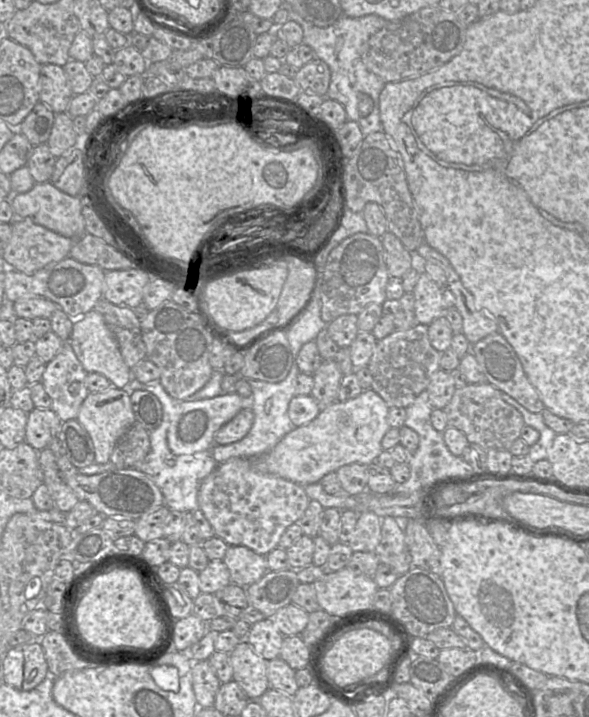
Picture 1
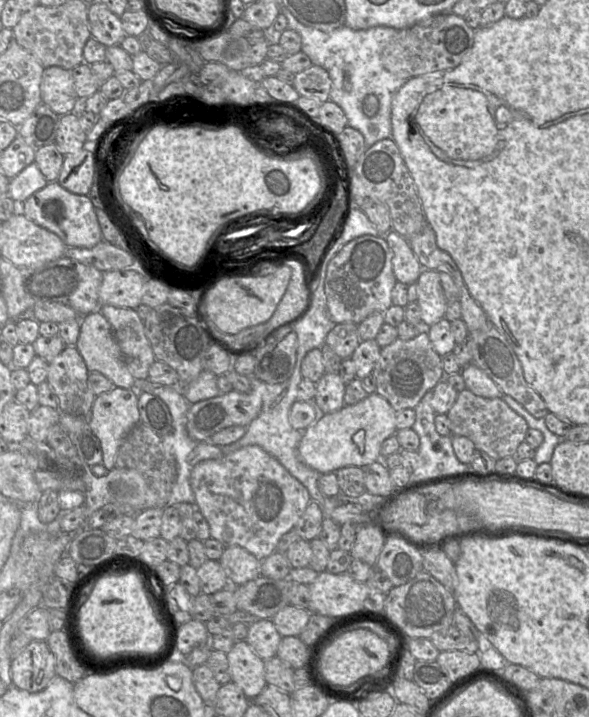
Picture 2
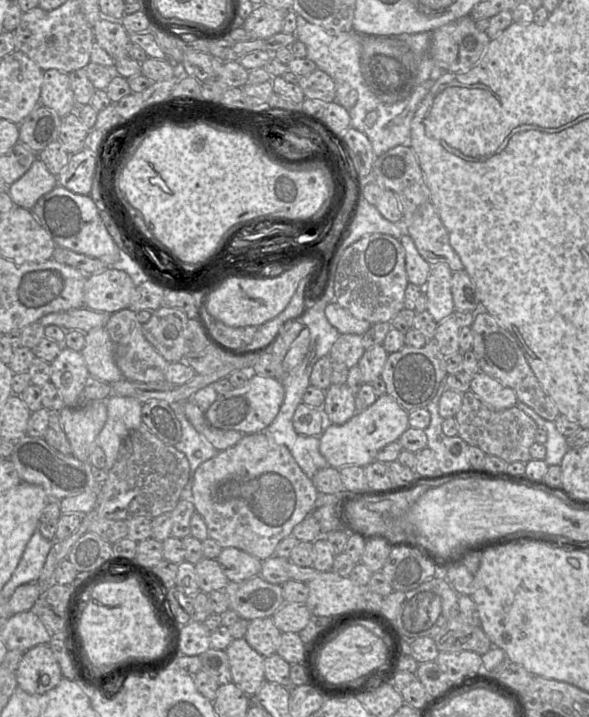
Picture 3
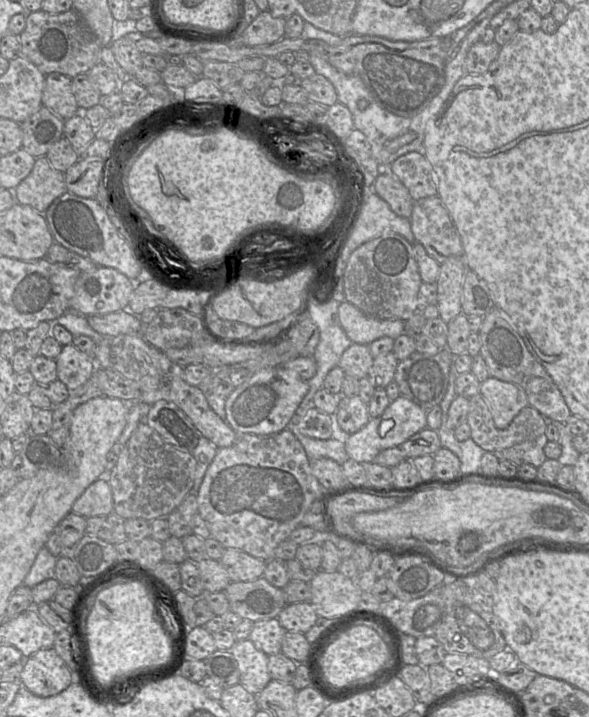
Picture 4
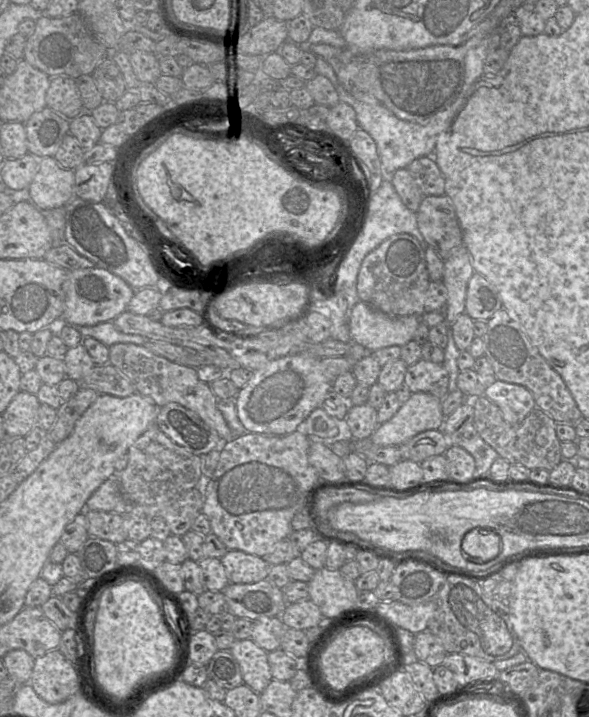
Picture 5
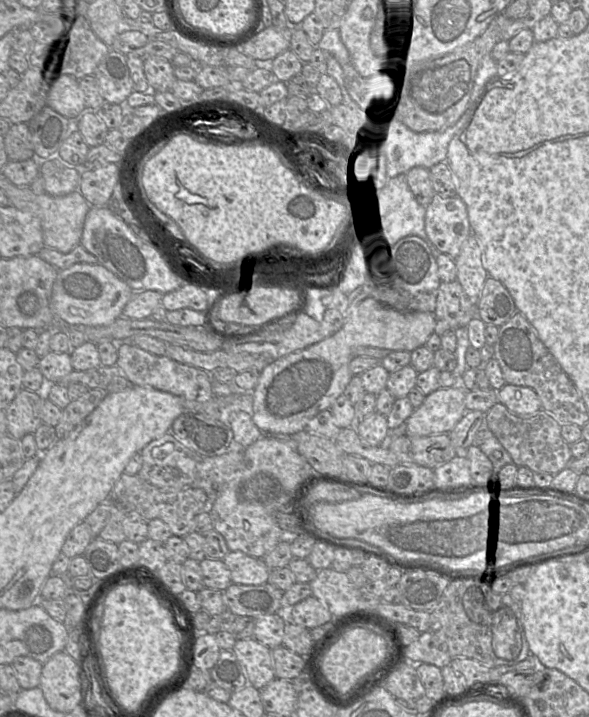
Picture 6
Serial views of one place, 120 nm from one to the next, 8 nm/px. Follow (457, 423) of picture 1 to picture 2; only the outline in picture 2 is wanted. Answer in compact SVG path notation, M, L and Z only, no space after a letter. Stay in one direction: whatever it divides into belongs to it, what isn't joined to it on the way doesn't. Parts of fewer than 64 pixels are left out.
M466 388L458 393L454 405L446 416L449 419L451 436L470 439L477 450L487 453L496 461L514 456L518 446L525 441L529 429L525 419L510 408L502 398L480 397Z

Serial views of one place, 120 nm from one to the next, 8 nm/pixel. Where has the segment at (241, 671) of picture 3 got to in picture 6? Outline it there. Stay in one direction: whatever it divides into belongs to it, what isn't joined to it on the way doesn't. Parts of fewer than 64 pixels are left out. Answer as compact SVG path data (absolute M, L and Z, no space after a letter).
M254 637L237 640L232 651L242 664L249 685L260 690L276 678L271 649Z

